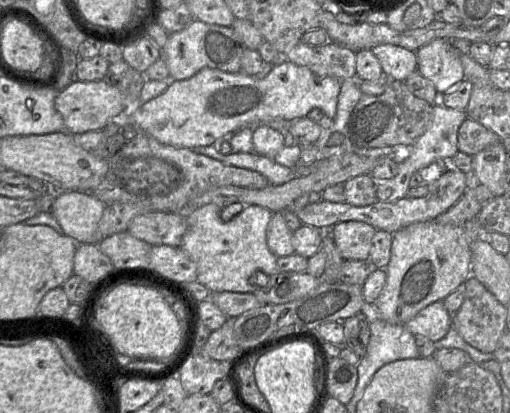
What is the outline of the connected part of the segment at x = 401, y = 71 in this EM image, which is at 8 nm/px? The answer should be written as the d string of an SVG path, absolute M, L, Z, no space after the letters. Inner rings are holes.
M383 44L374 47L372 52L379 60L383 72L394 80L405 81L417 71L416 51L393 44Z

